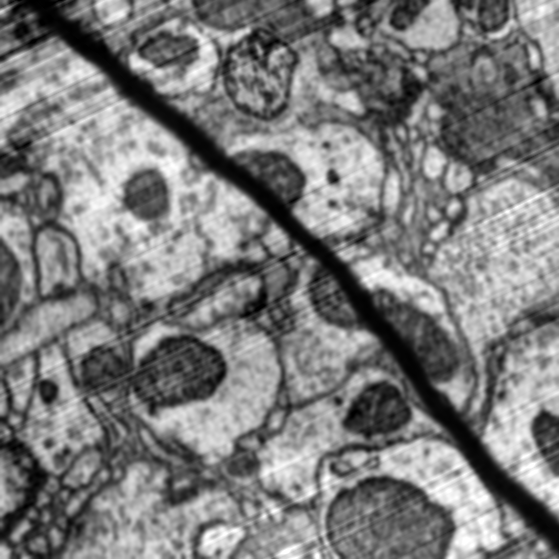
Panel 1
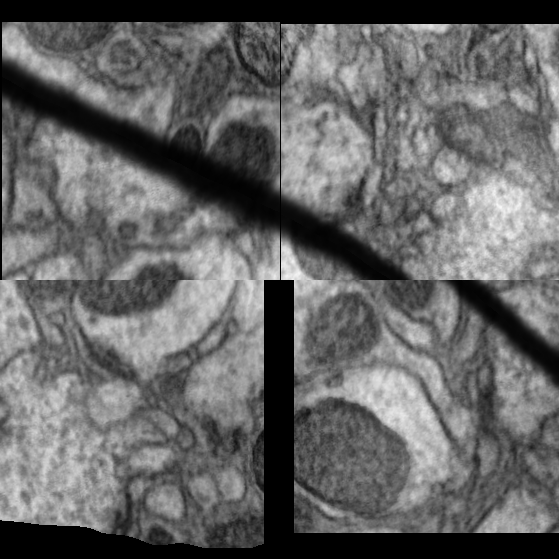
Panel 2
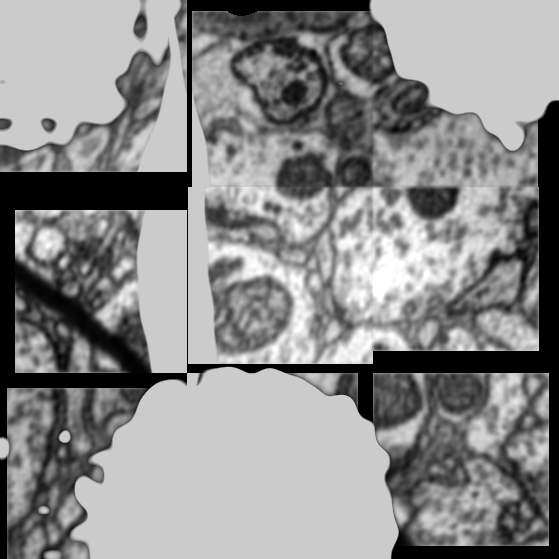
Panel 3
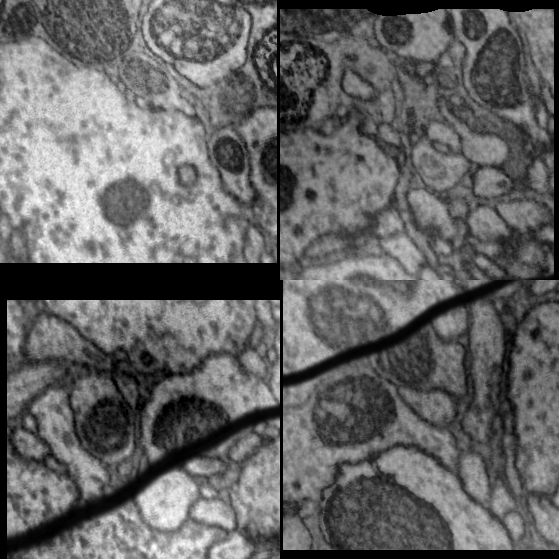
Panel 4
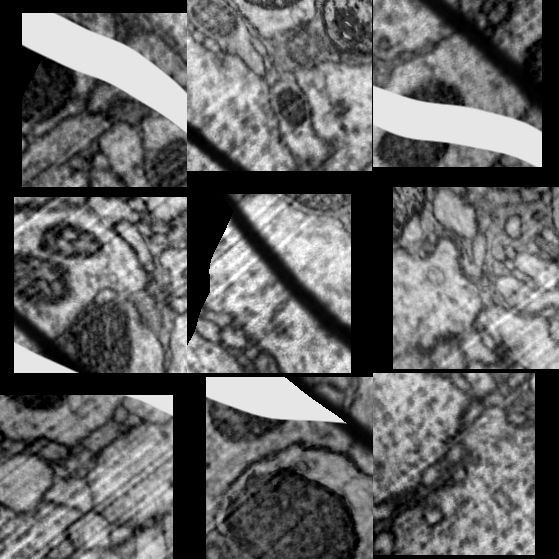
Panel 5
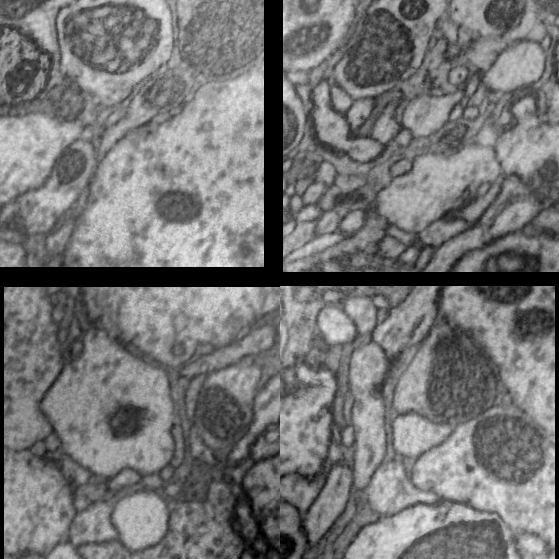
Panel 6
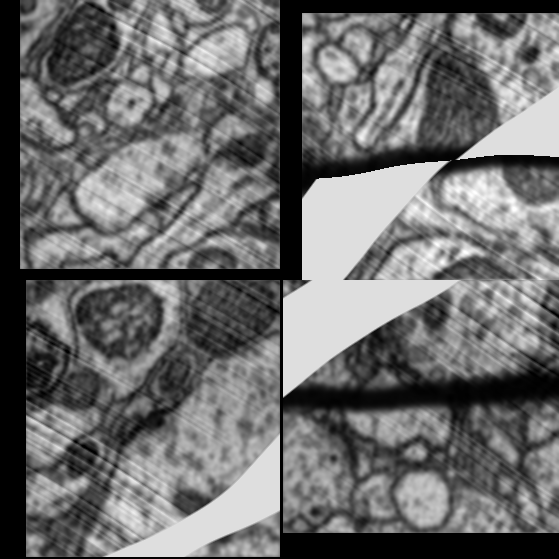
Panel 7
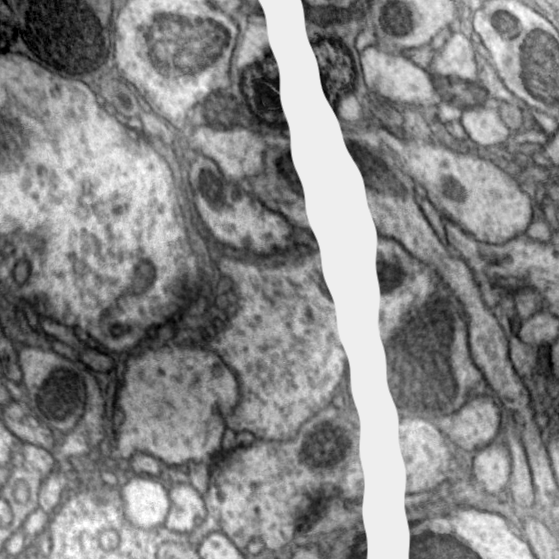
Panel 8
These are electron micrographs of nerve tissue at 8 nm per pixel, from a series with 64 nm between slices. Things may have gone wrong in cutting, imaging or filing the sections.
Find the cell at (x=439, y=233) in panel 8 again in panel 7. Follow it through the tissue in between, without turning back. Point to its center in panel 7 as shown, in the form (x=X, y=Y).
(x=168, y=211)

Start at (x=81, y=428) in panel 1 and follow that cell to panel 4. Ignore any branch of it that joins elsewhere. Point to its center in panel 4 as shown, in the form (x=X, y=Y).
(x=57, y=426)

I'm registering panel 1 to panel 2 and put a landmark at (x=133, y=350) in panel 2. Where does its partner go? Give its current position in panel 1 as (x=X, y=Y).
(x=196, y=437)

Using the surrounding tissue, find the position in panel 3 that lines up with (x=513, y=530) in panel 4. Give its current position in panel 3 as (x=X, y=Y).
(x=35, y=553)

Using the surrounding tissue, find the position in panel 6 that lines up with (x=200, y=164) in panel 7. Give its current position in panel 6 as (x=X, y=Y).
(x=495, y=175)

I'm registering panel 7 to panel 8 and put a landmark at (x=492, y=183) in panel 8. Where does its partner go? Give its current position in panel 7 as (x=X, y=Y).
(x=116, y=167)

